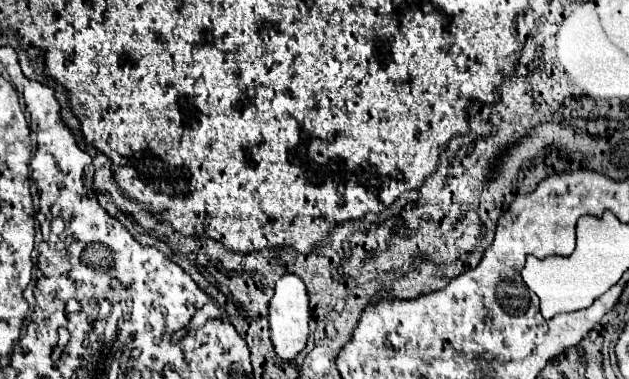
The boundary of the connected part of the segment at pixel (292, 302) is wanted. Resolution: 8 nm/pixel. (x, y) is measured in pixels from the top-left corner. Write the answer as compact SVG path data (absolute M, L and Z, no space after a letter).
M288 273L276 283L276 293L272 301L268 303L268 331L270 341L274 345L274 351L280 359L292 361L304 347L308 337L308 321L310 321L310 309L308 309L308 293L306 285L300 277Z

